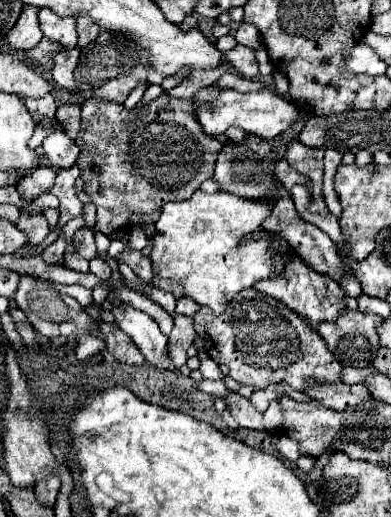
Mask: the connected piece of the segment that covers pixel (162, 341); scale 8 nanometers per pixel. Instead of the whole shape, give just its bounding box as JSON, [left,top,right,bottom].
[113,303,177,371]

